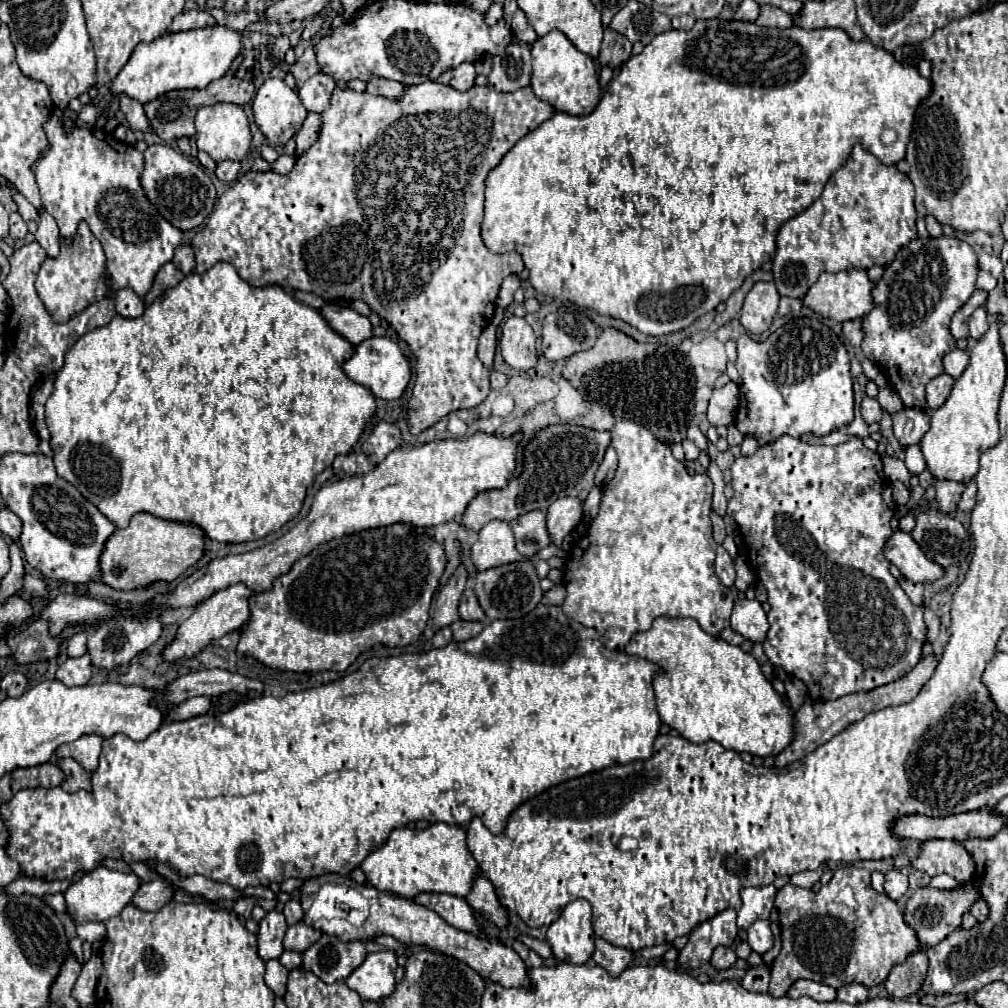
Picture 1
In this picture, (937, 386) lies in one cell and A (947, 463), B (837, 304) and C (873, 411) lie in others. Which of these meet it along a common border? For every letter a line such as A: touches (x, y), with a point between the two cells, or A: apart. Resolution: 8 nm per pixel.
A: touches (946, 398)
B: apart
C: apart

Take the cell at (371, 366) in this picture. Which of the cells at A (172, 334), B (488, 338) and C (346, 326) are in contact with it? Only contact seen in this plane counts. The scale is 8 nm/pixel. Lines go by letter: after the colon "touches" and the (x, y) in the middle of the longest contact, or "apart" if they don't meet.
A: touches (352, 379)
B: apart
C: touches (364, 340)

